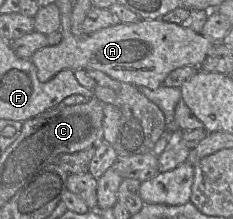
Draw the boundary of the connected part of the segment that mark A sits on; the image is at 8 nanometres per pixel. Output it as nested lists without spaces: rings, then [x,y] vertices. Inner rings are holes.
[[[141,19],[136,23],[118,23],[85,37],[64,31],[58,45],[37,50],[31,60],[41,82],[51,80],[62,70],[98,70],[109,77],[152,90],[161,85],[170,72],[184,66],[200,67],[214,43],[187,27],[163,19]]]

